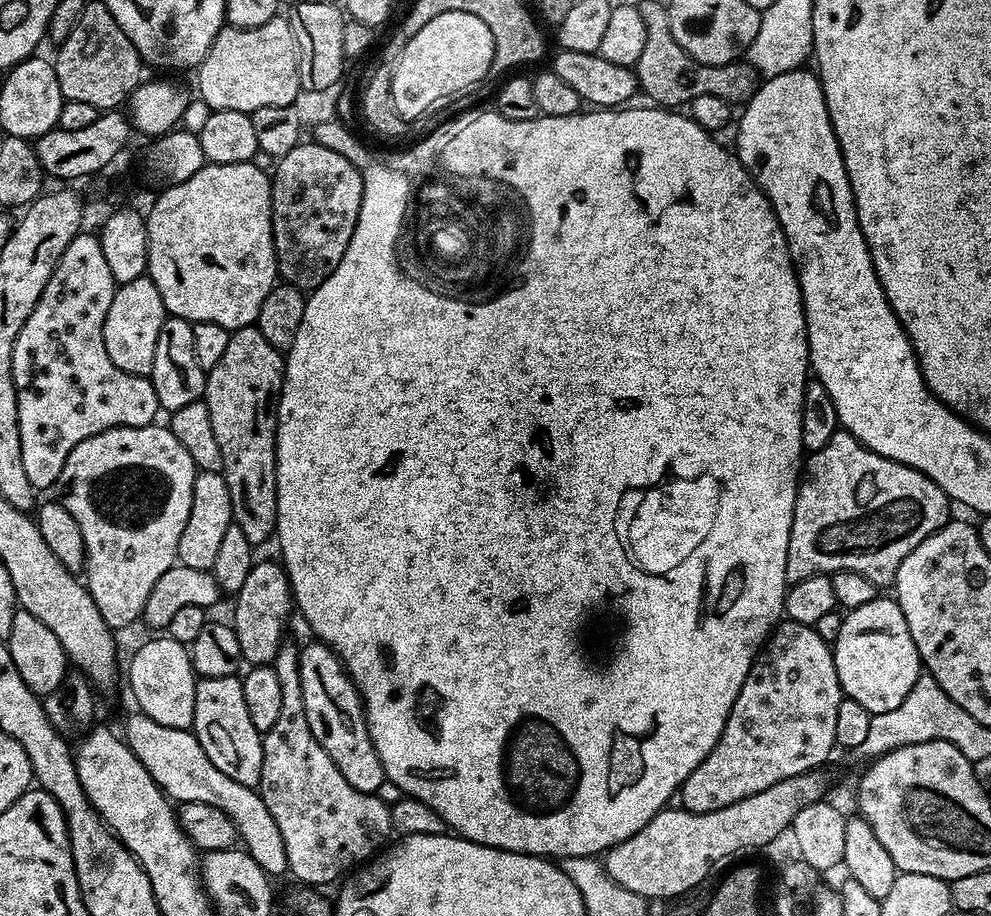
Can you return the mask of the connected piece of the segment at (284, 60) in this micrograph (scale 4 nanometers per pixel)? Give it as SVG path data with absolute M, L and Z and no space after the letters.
M278 14L270 22L262 22L262 26L221 28L209 46L206 58L198 65L196 74L196 84L200 87L199 99L205 100L213 110L238 110L250 114L262 106L295 105L296 99L302 96L302 89L298 74L298 46L291 19L284 17L283 20L283 15Z

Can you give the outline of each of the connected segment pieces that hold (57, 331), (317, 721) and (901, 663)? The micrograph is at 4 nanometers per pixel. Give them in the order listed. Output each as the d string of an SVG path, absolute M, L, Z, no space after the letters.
M78 234L68 244L68 248L61 254L60 260L56 264L56 269L52 272L52 277L48 279L48 284L44 288L44 293L40 295L40 301L36 303L36 309L28 315L28 321L22 326L18 338L14 342L12 351L12 377L16 387L16 401L18 402L18 422L20 423L20 441L22 442L22 467L26 470L26 478L30 478L33 489L48 488L52 483L60 480L62 470L66 466L66 458L78 442L90 438L99 432L105 432L111 428L141 428L153 423L157 419L156 412L161 411L158 402L158 394L154 390L151 379L147 376L135 376L126 370L118 370L114 362L110 362L110 354L106 354L106 342L102 338L102 326L106 322L106 310L110 310L110 302L114 298L117 290L117 283L110 274L110 266L106 262L106 254L102 254L102 246L95 235L84 236Z
M311 643L300 648L302 702L306 702L306 722L310 722L314 738L318 738L318 746L330 754L334 766L342 770L342 778L346 778L354 790L379 793L386 783L386 777L370 738L368 717L360 692L348 677L348 671L339 656L326 644Z
M877 598L866 602L866 606L851 609L843 617L841 630L838 632L835 643L832 644L832 657L834 670L838 670L841 693L847 699L866 706L866 710L873 716L886 714L886 710L894 710L902 706L906 694L910 694L914 682L922 674L920 655L914 646L914 638L910 638L910 626L906 626L906 618L899 604L892 598L888 600Z

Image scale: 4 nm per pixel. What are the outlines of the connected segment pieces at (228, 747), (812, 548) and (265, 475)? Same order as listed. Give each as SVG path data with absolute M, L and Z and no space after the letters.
M239 675L203 678L197 683L191 731L196 733L202 750L206 750L206 758L210 758L210 762L214 762L222 774L234 778L234 782L242 782L242 786L247 788L259 785L264 741L262 734L254 730L254 722L250 722Z
M838 430L832 435L830 442L826 442L826 446L822 446L822 450L811 453L803 465L800 488L796 491L794 514L791 517L790 546L786 554L786 578L792 584L797 584L817 574L831 574L849 568L870 578L870 582L874 582L877 586L891 585L898 574L898 566L902 566L902 558L906 558L906 554L910 554L910 550L914 550L914 546L922 543L931 532L936 532L943 524L949 523L948 507L950 507L948 495L931 478L923 476L921 472L910 466L887 460L885 456L879 456L876 452L870 451L866 445L858 443L849 432Z
M255 326L237 328L232 332L218 366L206 373L204 382L202 399L210 410L210 426L214 426L214 438L218 438L222 450L224 481L230 490L233 523L256 548L270 540L276 528L276 410L284 385L284 361L281 349L270 346Z

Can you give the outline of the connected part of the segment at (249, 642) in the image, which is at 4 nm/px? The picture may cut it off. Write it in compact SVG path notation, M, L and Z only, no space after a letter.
M273 560L253 563L250 574L246 574L246 582L242 582L242 590L234 594L236 605L232 608L230 623L234 634L238 634L238 646L242 646L243 663L248 666L271 665L275 661L281 644L286 640L284 627L288 624L288 615L294 612L288 574L283 563Z

